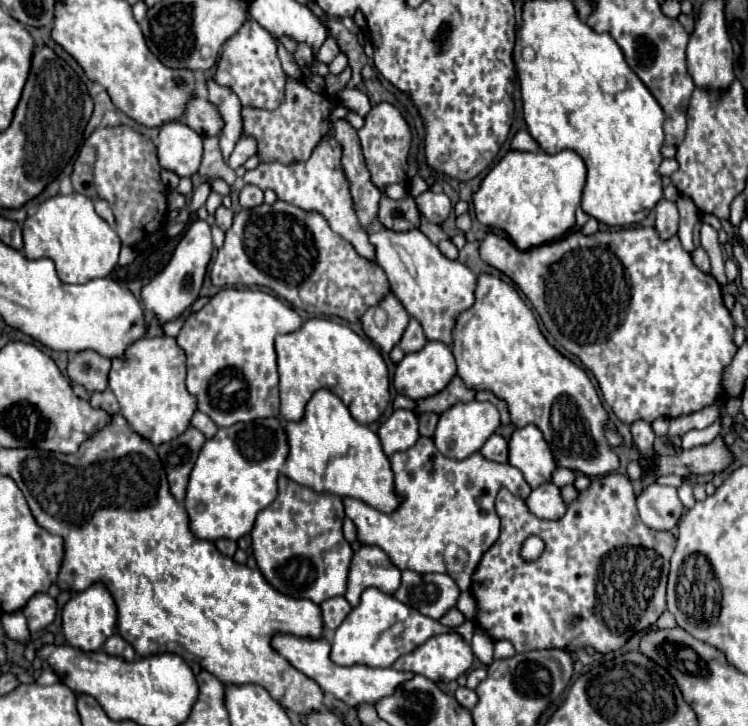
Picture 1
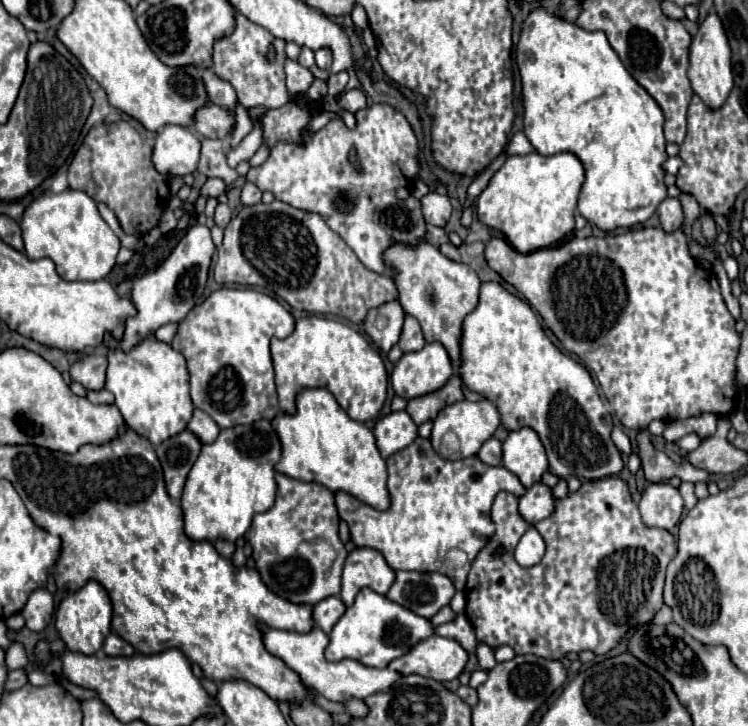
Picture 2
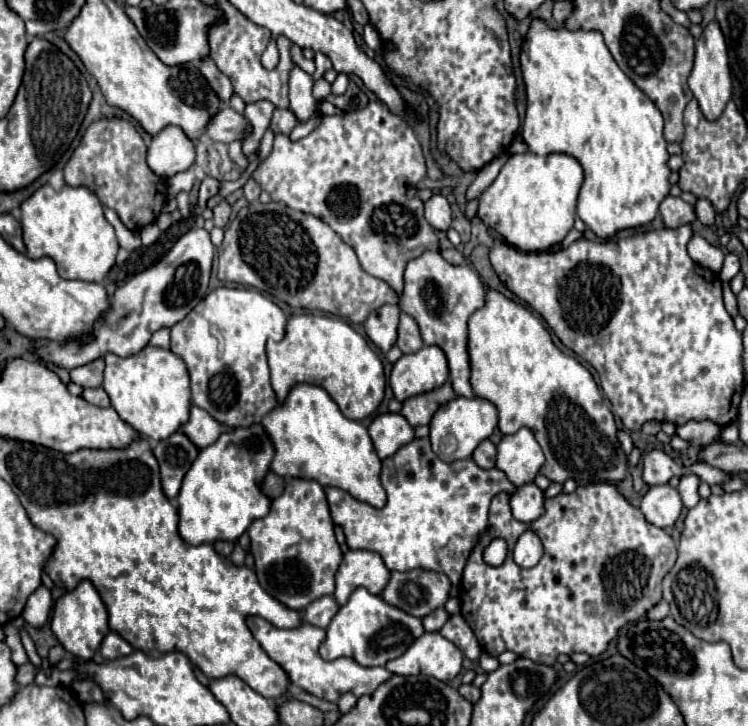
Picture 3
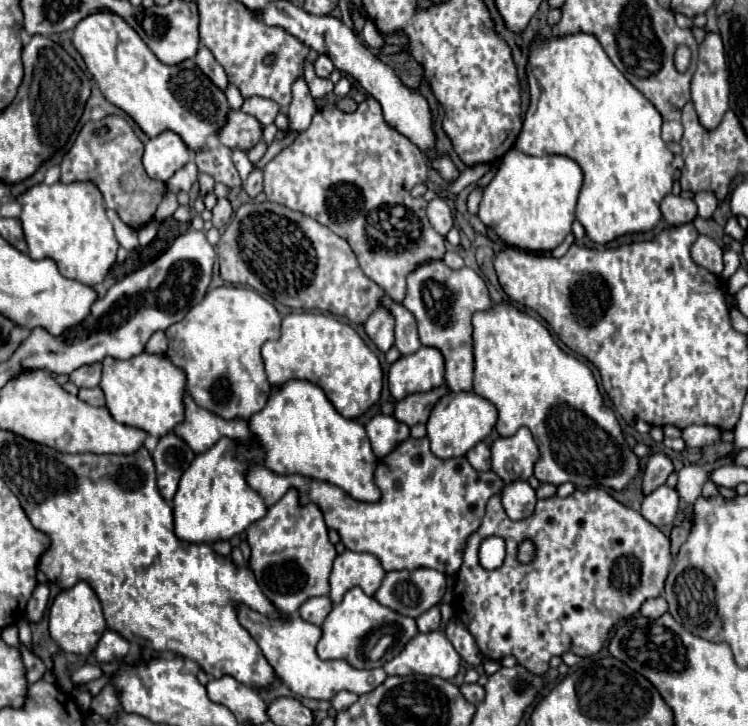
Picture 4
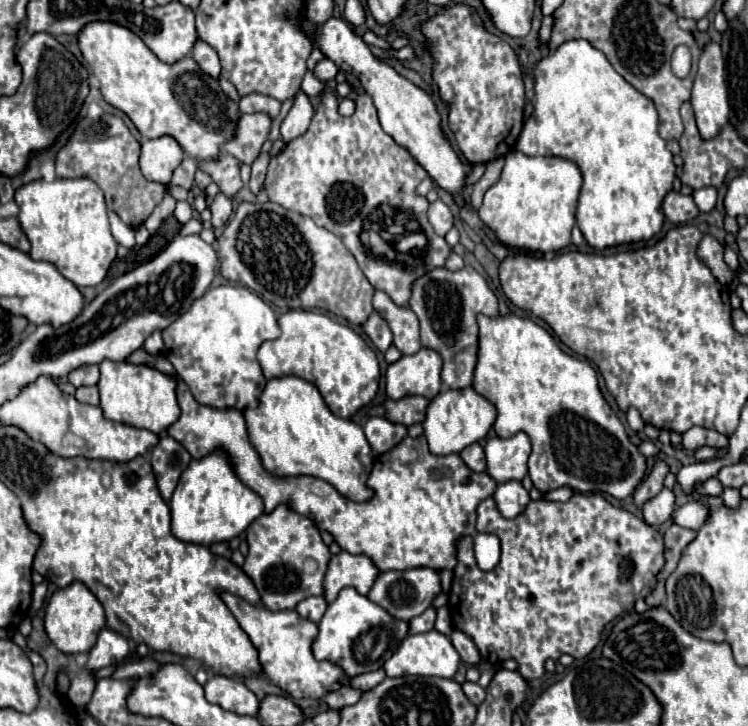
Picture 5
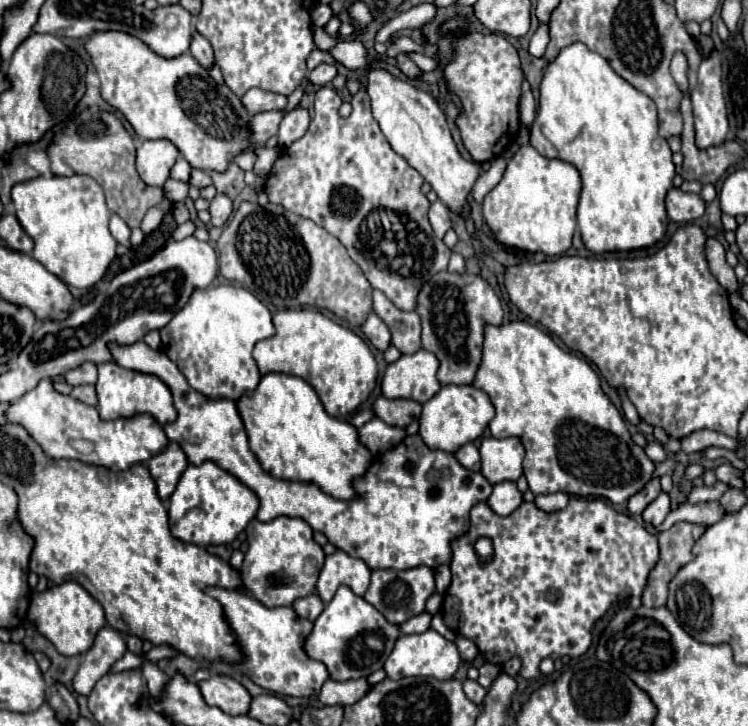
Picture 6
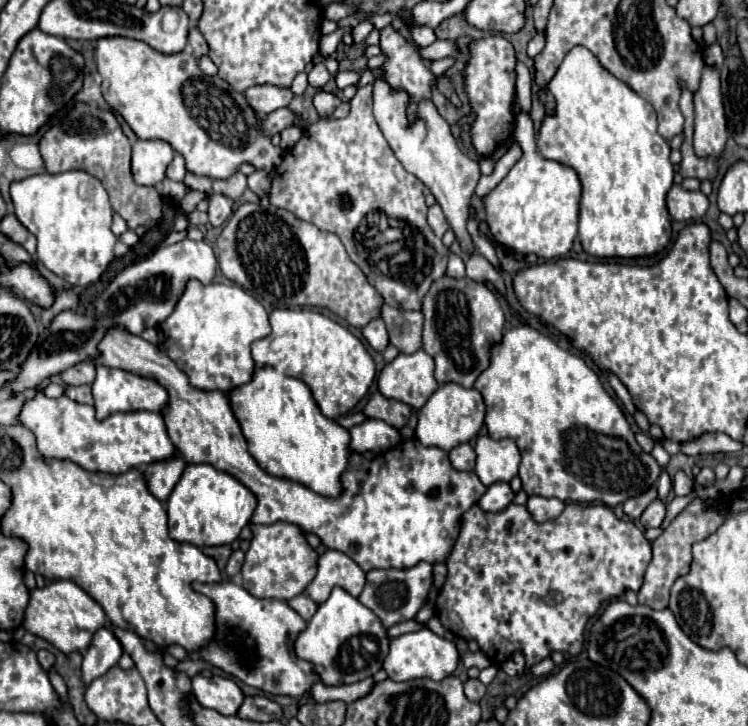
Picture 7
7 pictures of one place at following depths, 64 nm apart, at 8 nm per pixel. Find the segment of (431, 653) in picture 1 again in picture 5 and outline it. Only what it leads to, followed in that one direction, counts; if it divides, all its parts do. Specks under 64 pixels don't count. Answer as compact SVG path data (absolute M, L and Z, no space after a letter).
M430 630L424 634L412 634L408 636L408 640L404 640L404 644L400 644L400 648L392 654L392 658L388 658L384 662L384 670L390 678L398 678L398 676L440 676L440 678L452 678L458 670L460 664L460 656L456 652L456 648L452 646L450 638Z

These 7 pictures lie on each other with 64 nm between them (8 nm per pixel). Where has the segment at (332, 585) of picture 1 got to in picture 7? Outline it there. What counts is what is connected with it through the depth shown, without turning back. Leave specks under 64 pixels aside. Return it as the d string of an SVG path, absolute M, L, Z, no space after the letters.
M274 522L268 526L250 524L252 540L242 564L244 588L256 598L276 598L288 602L302 594L316 576L318 552L308 544L306 532L290 522Z

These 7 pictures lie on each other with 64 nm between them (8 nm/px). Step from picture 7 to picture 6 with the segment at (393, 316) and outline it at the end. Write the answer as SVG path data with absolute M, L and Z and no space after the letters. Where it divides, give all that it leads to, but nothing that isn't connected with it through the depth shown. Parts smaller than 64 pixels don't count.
M374 290L374 312L392 332L392 344L402 354L420 350L420 316L416 312L398 310L380 290Z

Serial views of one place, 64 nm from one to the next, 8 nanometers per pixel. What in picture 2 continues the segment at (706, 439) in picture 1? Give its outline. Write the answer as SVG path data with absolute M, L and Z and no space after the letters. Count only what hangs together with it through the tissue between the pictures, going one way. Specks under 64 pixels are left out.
M691 433L682 437L679 441L677 441L677 444L681 450L690 452L695 450L700 445L701 441L702 439L698 435Z

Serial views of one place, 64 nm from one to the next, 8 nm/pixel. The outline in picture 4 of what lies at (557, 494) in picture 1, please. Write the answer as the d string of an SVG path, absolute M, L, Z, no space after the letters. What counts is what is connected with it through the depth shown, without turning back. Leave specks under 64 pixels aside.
M516 482L502 490L504 510L512 520L524 520L534 514L536 508L536 490L528 482Z

